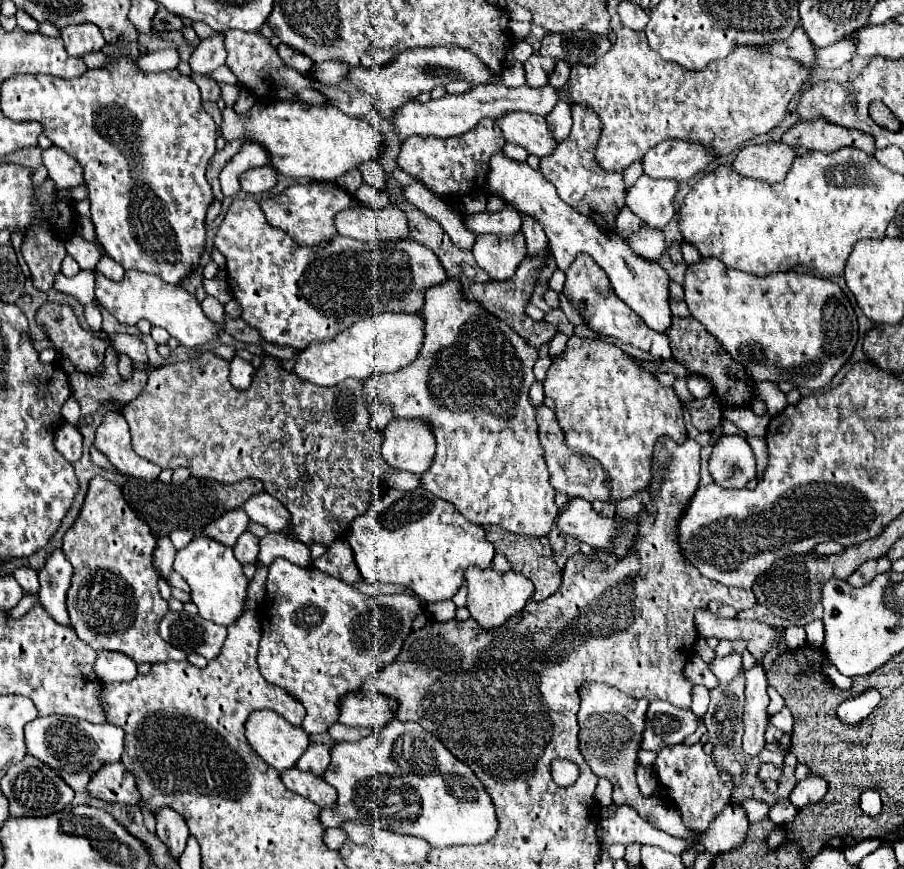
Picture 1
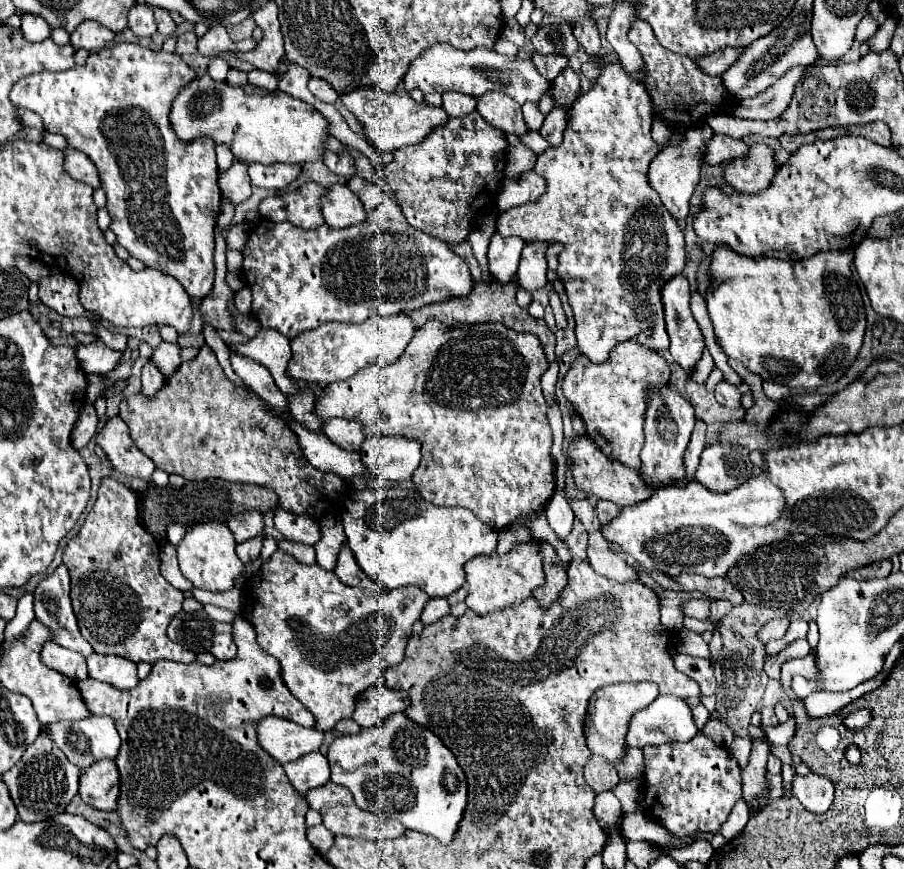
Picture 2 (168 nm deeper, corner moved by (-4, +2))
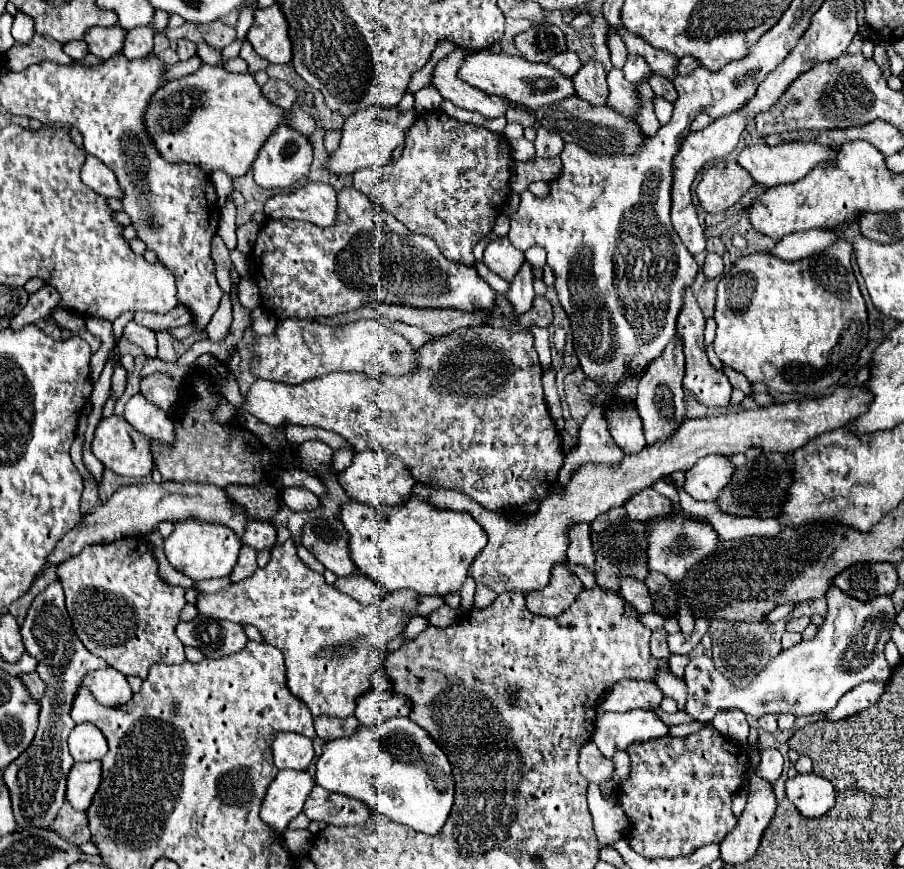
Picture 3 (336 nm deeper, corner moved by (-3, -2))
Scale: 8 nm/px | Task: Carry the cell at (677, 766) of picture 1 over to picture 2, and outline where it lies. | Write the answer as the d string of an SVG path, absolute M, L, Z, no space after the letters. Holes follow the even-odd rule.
M697 733L685 743L647 745L645 755L645 793L641 809L649 813L673 841L661 845L663 851L691 845L697 833L719 833L733 805L741 799L741 769L729 749Z

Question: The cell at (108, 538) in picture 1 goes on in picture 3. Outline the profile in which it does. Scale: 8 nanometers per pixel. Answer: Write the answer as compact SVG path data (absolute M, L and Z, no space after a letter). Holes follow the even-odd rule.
M128 537L112 543L88 545L78 555L58 565L58 579L66 593L66 609L72 617L76 635L80 637L84 647L88 647L88 651L104 659L110 667L118 669L126 677L138 675L140 679L144 679L154 663L178 665L186 661L184 645L174 633L174 627L180 621L180 611L186 605L184 589L170 587L158 577L156 557L144 539Z

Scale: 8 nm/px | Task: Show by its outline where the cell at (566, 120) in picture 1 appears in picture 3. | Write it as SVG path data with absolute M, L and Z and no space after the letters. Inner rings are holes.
M540 127L536 131L536 141L534 141L534 147L536 147L536 157L558 157L564 149L564 141L560 139L558 133L552 133L544 127Z

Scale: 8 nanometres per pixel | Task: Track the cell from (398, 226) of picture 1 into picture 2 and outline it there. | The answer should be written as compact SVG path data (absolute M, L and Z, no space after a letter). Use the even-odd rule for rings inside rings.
M339 183L325 189L325 197L321 201L321 215L323 221L333 229L357 225L367 219L367 213L357 195L353 195L347 185Z

